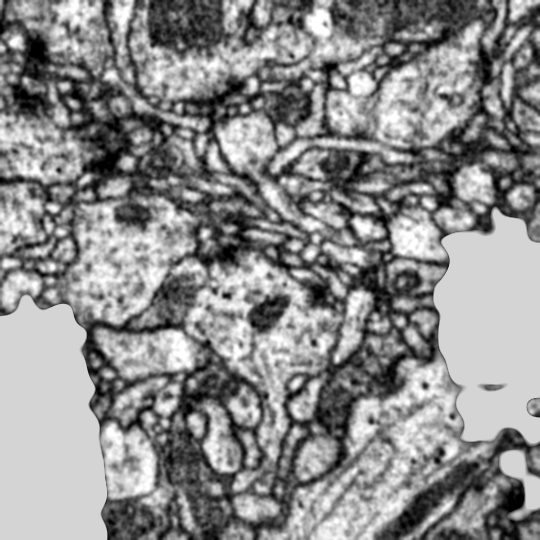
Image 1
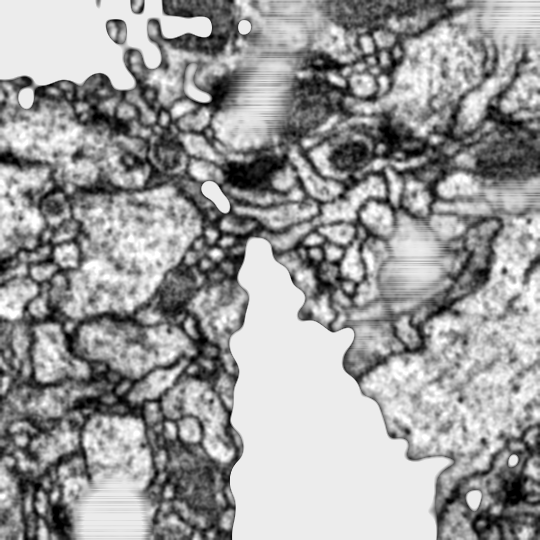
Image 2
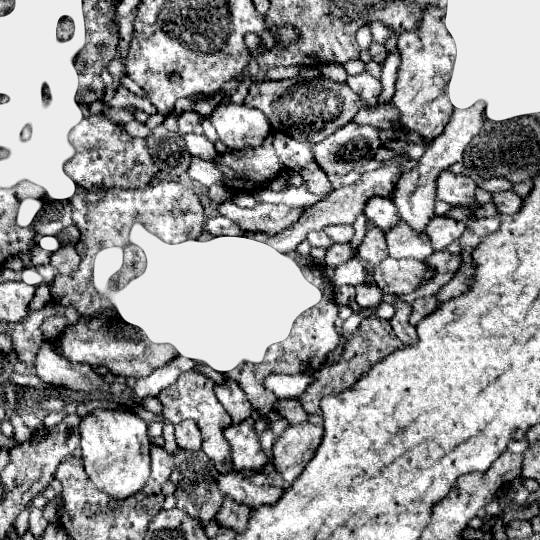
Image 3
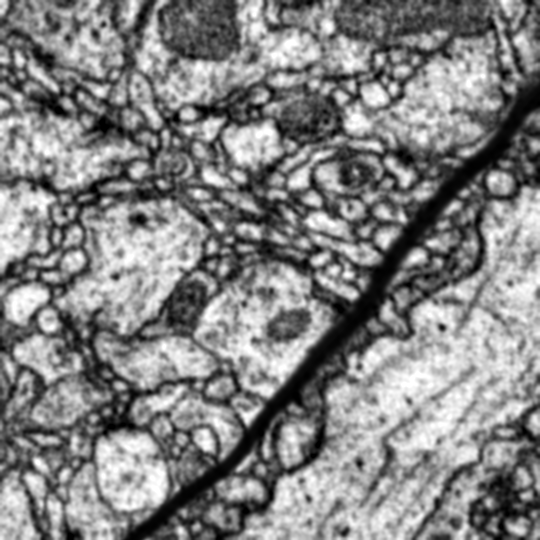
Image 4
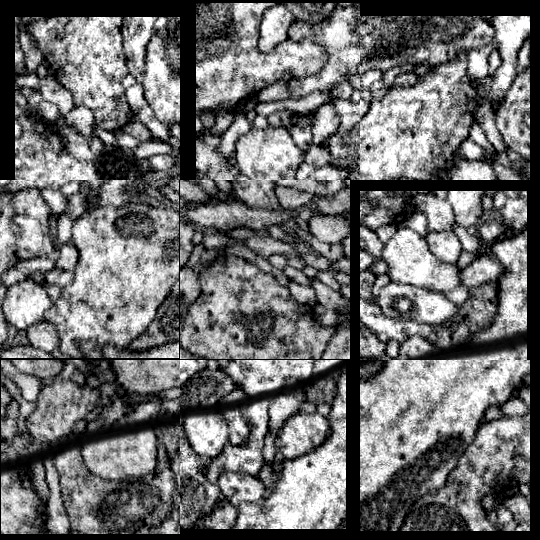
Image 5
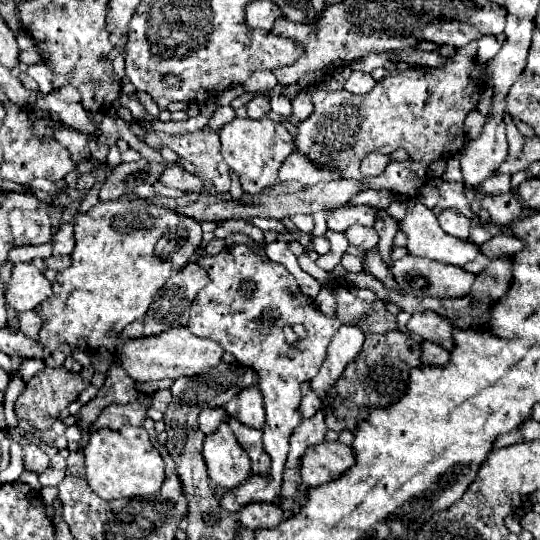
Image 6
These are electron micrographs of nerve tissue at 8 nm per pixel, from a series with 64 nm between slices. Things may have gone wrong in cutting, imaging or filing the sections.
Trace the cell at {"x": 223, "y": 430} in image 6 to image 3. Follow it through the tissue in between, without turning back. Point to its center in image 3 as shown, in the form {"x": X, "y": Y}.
{"x": 193, "y": 396}

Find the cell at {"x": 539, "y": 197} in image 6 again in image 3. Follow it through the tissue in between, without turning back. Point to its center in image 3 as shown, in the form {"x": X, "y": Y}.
{"x": 509, "y": 203}

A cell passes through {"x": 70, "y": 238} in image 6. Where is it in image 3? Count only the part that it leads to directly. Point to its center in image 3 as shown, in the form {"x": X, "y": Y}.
{"x": 66, "y": 259}

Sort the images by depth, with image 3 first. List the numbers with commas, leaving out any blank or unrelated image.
3, 2, 4, 1, 5, 6

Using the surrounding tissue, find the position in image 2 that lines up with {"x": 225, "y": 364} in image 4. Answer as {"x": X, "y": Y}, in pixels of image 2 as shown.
{"x": 211, "y": 351}

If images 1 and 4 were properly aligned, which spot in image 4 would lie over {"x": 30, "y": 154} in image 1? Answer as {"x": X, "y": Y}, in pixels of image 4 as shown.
{"x": 37, "y": 161}

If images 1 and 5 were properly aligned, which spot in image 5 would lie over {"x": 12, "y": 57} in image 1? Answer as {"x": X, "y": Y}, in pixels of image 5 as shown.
{"x": 29, "y": 80}

